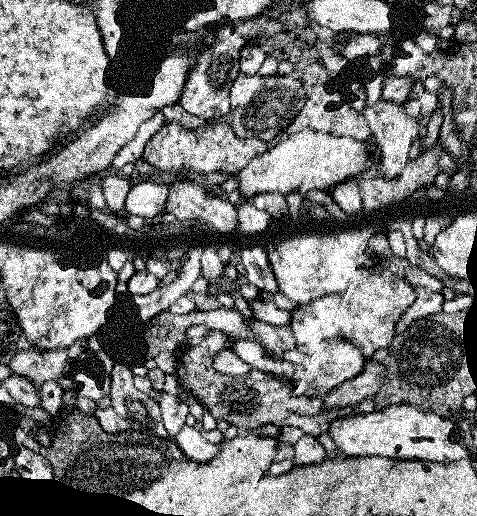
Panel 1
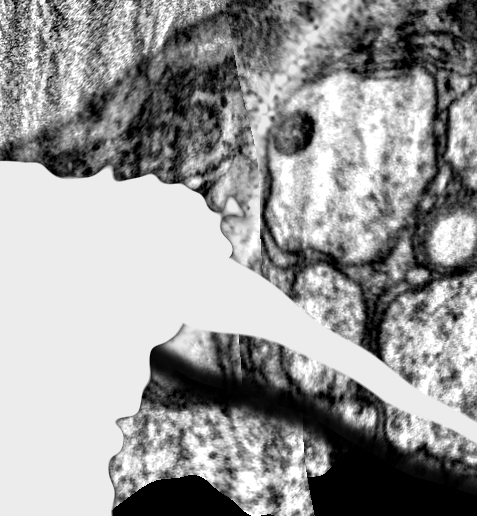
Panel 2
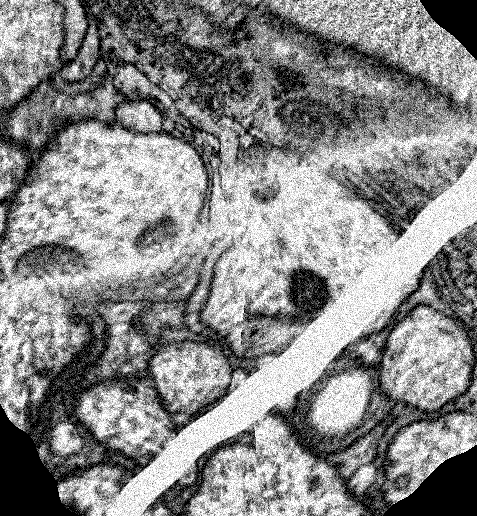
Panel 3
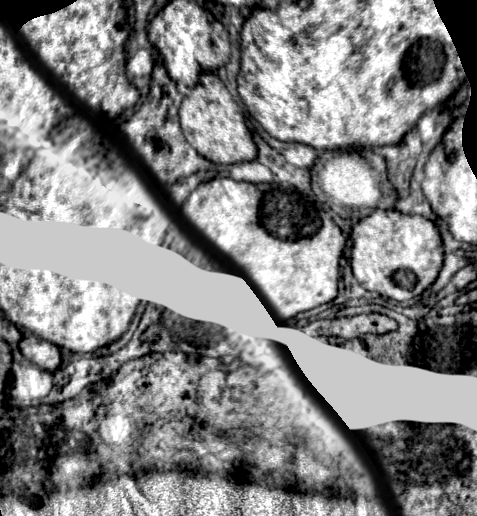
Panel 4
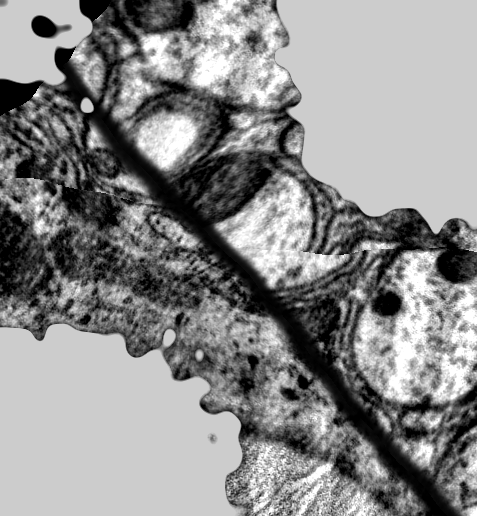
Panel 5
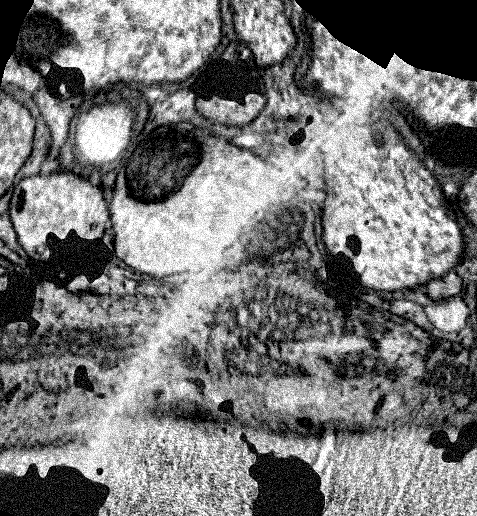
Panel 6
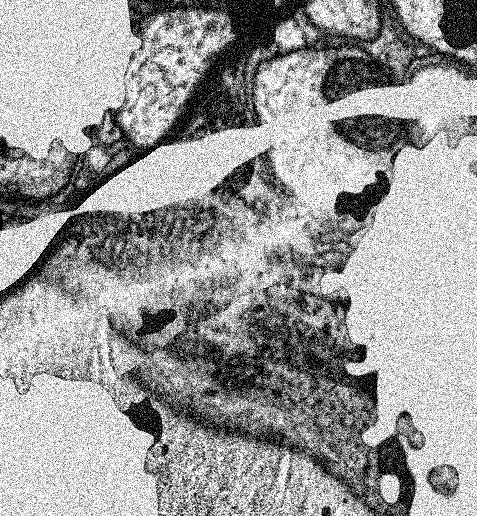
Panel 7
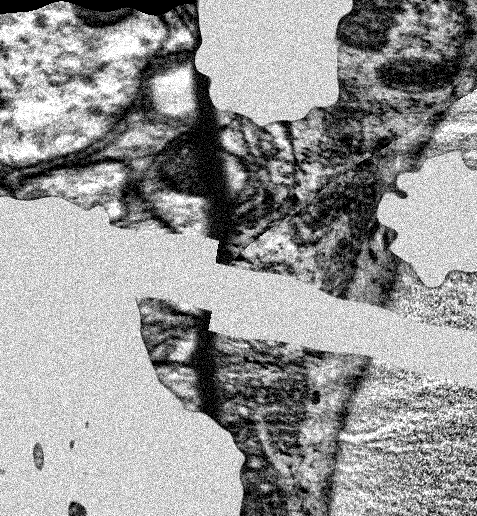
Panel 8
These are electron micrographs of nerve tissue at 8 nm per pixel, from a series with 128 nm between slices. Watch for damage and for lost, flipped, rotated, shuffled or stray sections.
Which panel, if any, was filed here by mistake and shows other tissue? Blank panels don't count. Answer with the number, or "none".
1

